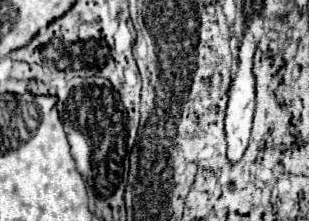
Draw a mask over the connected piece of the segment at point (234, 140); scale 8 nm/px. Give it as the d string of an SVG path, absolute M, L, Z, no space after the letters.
M247 29L241 37L241 45L237 51L237 63L235 63L235 73L231 77L231 85L229 85L229 103L227 103L227 115L225 115L225 133L227 133L227 157L231 163L239 161L247 149L247 141L249 141L249 133L251 133L251 123L253 123L253 111L255 111L255 77L253 77L253 55L257 49L257 41L251 33L251 29Z

